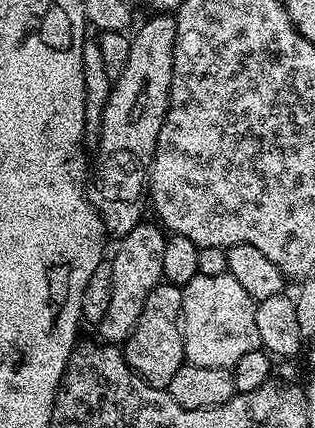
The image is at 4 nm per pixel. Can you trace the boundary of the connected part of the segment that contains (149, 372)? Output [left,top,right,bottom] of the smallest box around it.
[121,281,185,388]

